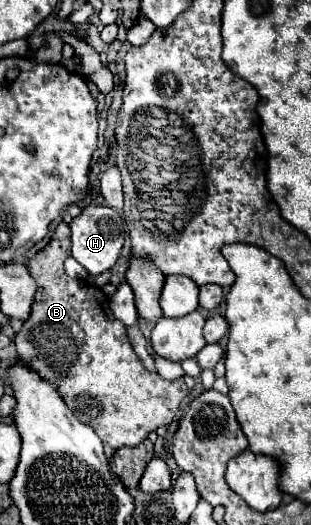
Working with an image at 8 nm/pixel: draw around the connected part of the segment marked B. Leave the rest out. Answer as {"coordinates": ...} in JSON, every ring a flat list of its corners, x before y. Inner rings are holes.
{"coordinates":[[61,221,51,241,27,261,27,269,37,283,37,293,31,305,31,317,23,323,23,359,27,359,27,367,37,371,39,377,57,385,61,399,69,401,69,409,75,417,93,427,105,445,111,445,113,449,123,445,135,447,143,443,151,431,173,421,179,403,189,395,189,389,183,379,167,381,157,373,147,371,127,339,125,325,121,325,121,321,113,323,113,313,101,289,65,275,63,263,71,255,69,235,69,225]]}

